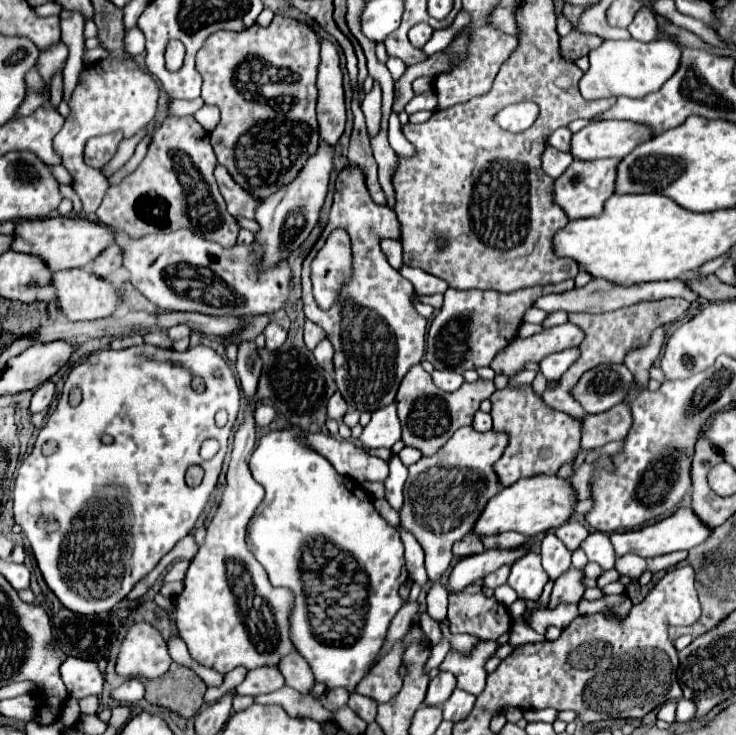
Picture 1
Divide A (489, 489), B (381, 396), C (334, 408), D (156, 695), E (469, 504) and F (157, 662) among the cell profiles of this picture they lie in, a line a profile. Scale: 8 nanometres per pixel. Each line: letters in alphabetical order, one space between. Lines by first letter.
A E
B
C
D
F

